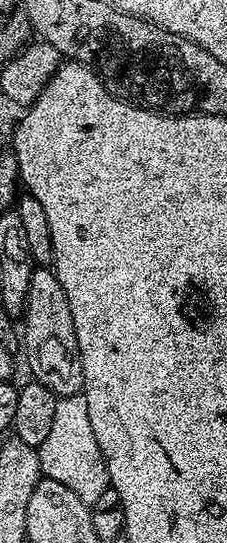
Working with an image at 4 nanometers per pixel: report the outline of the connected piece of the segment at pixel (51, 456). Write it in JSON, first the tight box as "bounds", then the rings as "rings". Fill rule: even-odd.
{"bounds":[37,394,111,497],"rings":[[[78,394],[62,396],[59,399],[53,416],[53,426],[45,436],[45,441],[37,448],[41,469],[46,478],[65,485],[71,492],[77,493],[77,497],[101,497],[101,493],[108,491],[111,478],[107,472],[107,461],[97,445],[97,437],[93,437],[86,394]]]}

